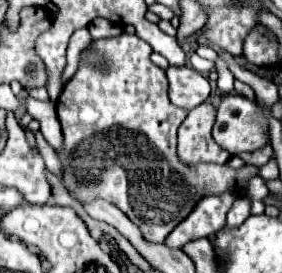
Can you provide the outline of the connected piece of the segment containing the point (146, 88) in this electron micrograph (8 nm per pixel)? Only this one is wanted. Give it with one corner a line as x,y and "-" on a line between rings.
119,35
111,39
99,39
91,43
99,53
107,57
107,73
101,73
87,65
81,57
79,69
73,79
65,85
59,101
57,115
63,127
65,149
59,153
63,161
63,179
65,187
79,199
91,201
93,197
105,199
119,207
147,237
147,241
163,243
165,237
177,227
177,223
191,213
197,201
207,193
223,193
227,189
241,191
247,177
257,175
257,167
245,165
237,171
227,165
199,165
187,167
177,159
177,129
185,121
187,111
171,105
167,97
167,77
165,71
159,69
151,59
147,45
137,35

